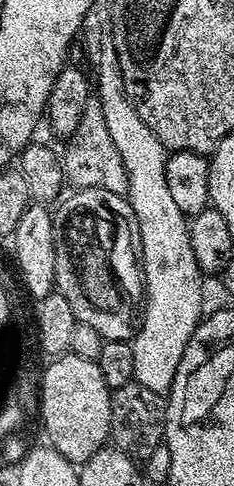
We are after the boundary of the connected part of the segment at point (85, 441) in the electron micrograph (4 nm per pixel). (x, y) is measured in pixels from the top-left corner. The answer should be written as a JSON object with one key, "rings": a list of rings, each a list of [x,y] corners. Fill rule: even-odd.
{"rings":[[[68,351],[62,357],[48,360],[41,373],[41,396],[38,412],[43,412],[43,429],[50,448],[77,467],[108,444],[111,435],[112,389],[101,375],[98,360],[82,357],[76,351]]]}

